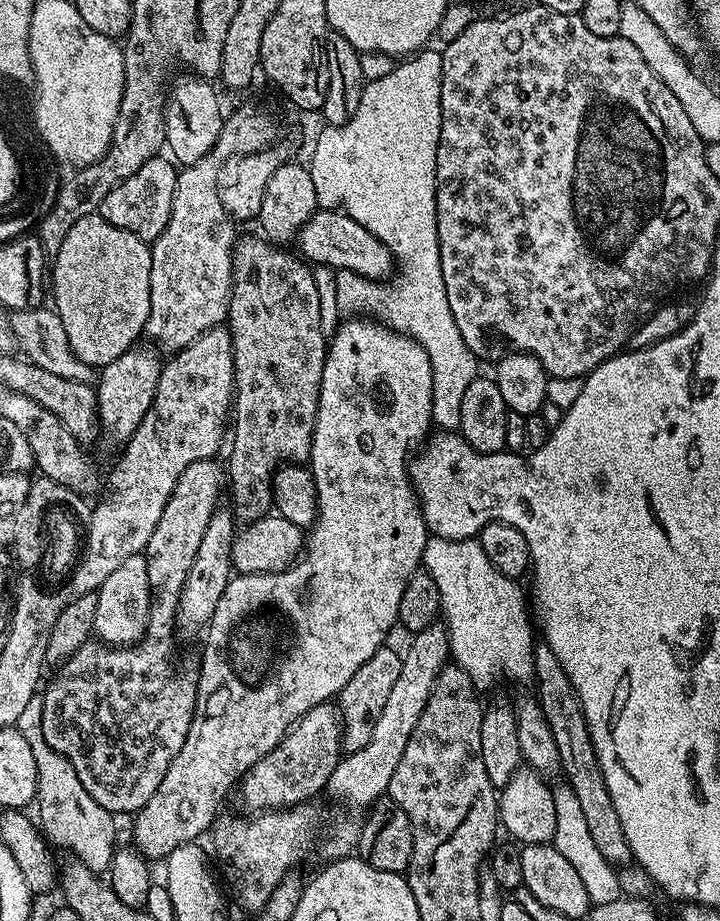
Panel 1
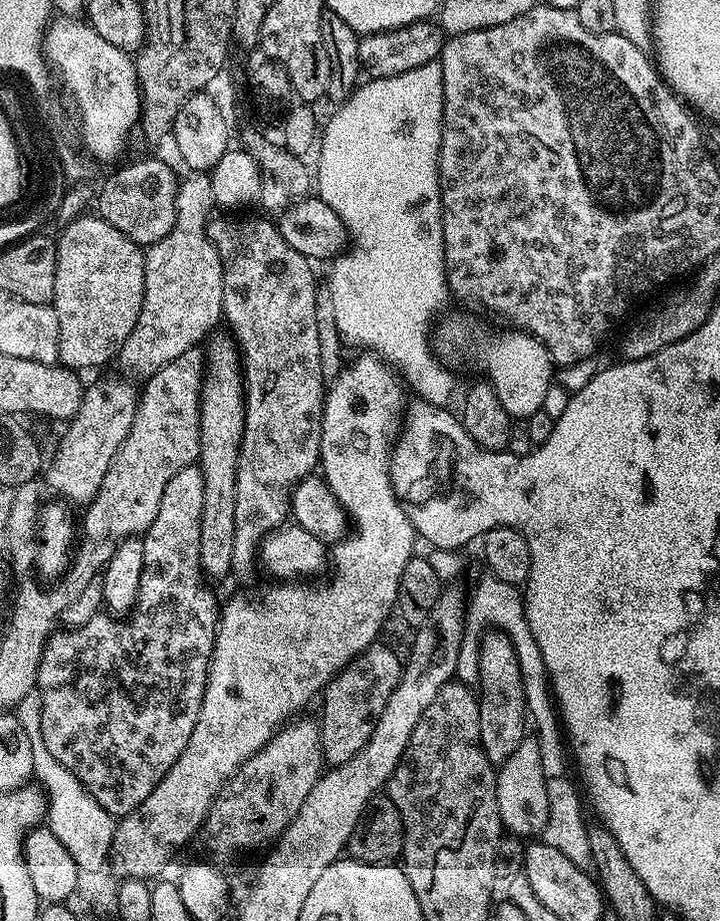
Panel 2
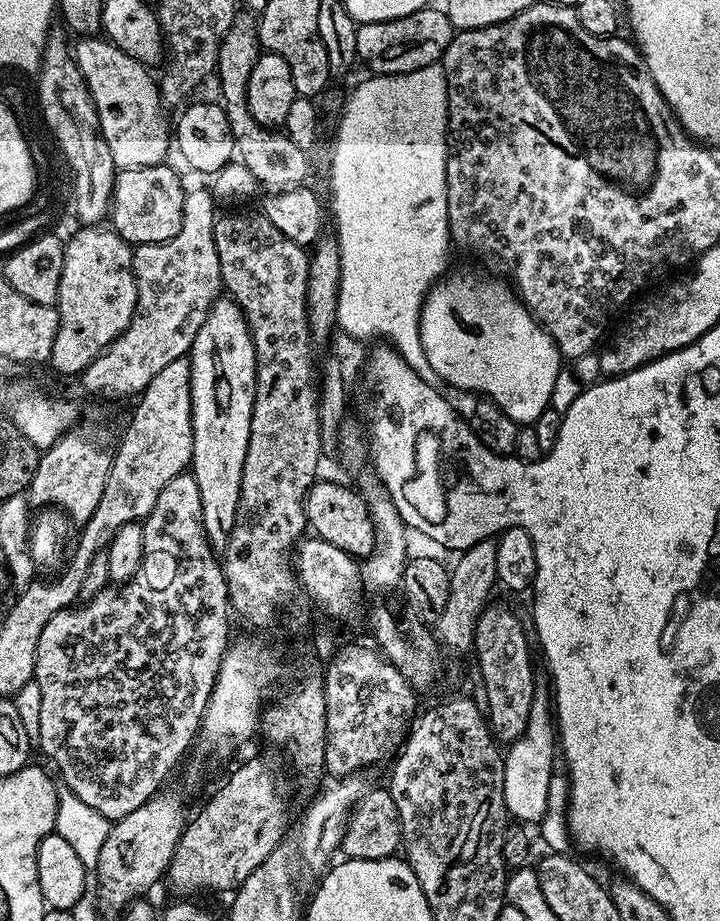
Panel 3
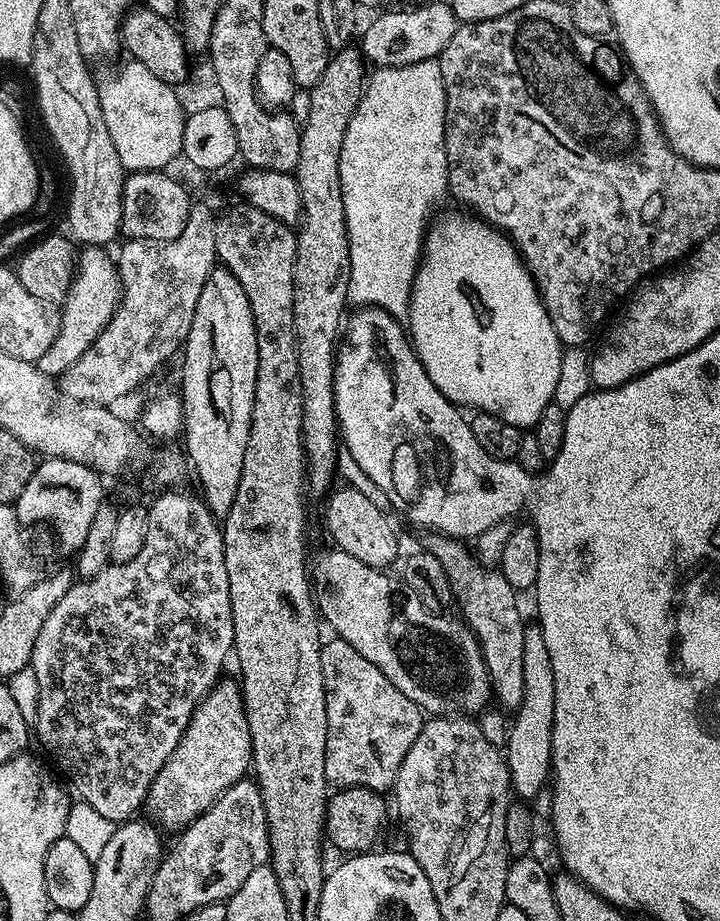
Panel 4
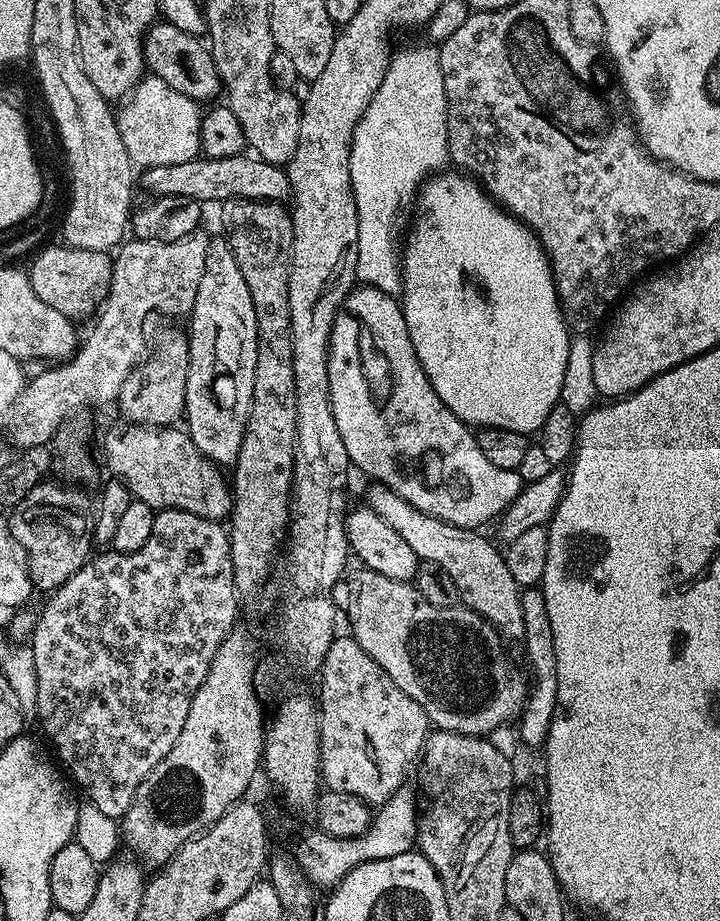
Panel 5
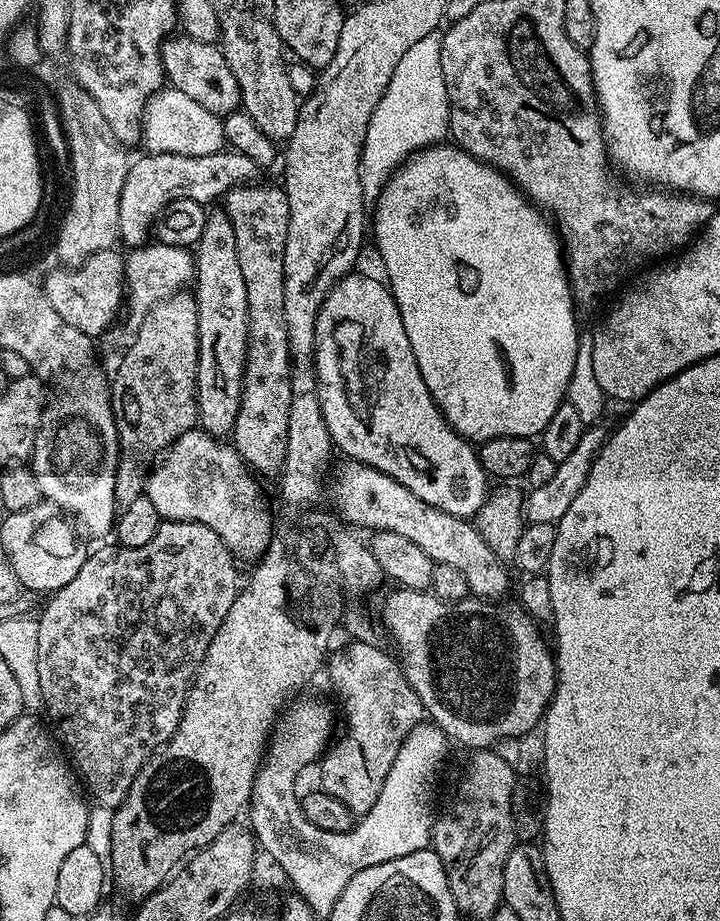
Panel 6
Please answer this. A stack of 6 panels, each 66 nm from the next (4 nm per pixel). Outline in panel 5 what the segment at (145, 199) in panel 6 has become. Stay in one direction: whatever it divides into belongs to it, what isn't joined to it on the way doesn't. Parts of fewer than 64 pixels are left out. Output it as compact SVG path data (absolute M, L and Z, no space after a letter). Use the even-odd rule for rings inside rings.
M247 155L226 158L197 158L190 162L178 162L168 166L143 169L144 188L153 197L188 196L192 200L270 200L284 202L289 199L287 171L281 165L271 164L259 158L247 160Z

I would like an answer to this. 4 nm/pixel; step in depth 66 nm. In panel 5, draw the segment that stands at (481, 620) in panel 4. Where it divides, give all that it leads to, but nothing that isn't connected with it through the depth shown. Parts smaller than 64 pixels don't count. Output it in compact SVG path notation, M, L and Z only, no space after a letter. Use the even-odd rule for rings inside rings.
M379 482L369 483L367 507L374 510L410 545L410 550L426 562L438 562L454 586L458 586L460 604L474 610L484 620L489 620L500 633L509 641L519 641L524 635L522 622L522 602L520 601L521 586L514 582L514 574L510 574L510 566L506 566L504 552L491 539L480 536L479 531L470 528L459 528L450 522L442 522L438 518L428 516L422 510L410 506L394 490Z

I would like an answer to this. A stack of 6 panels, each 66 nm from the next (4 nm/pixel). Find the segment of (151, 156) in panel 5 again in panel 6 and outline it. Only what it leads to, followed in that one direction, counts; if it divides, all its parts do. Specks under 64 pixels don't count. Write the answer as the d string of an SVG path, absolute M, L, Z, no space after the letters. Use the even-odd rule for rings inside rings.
M165 86L148 99L144 107L142 121L142 144L149 153L182 154L183 156L201 156L214 154L225 147L221 117L216 116L206 106L198 106L194 98L182 94L182 90Z

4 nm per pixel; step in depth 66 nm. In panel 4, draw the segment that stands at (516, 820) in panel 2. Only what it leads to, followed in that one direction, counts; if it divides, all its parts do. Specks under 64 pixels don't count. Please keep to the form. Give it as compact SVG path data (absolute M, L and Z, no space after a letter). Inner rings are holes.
M528 626L524 629L522 642L522 702L517 706L510 720L506 759L508 774L512 777L512 792L521 801L532 802L538 792L545 788L550 780L552 767L552 727L554 726L554 666L550 666L550 650L546 650L546 638L542 638L539 626Z

